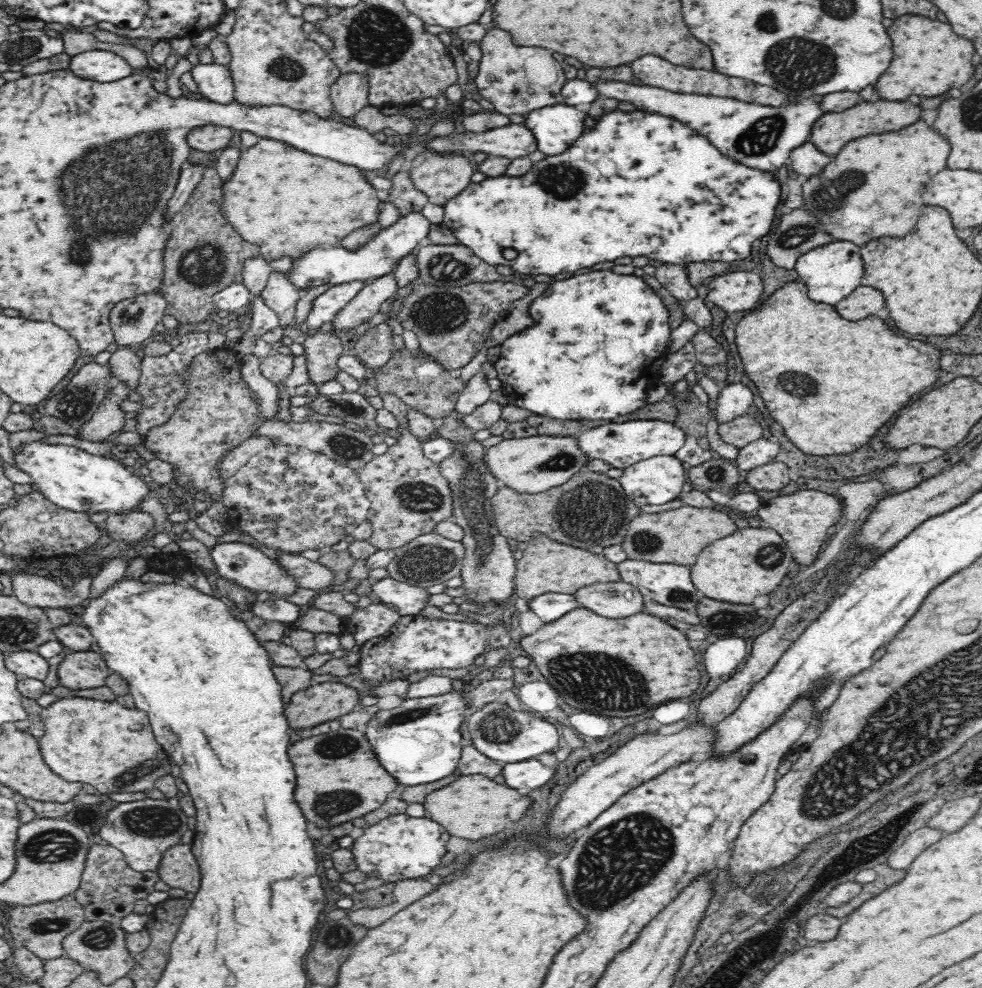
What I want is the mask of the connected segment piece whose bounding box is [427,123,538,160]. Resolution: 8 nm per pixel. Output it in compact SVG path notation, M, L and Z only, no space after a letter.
M523 123L493 128L481 133L465 131L461 134L438 137L428 144L434 152L485 152L488 156L509 158L528 157L538 150L536 137Z

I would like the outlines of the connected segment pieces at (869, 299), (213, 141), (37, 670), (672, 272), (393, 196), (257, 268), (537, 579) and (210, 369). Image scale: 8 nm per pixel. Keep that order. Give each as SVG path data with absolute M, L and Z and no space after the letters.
M860 286L848 298L844 298L844 302L836 304L836 310L846 320L862 320L866 316L876 314L882 308L884 308L882 292L870 286Z
M222 125L196 126L186 136L187 143L196 151L217 153L231 144L232 129Z
M16 651L5 657L5 666L19 678L28 677L39 681L46 680L49 665L45 658L34 651Z
M666 263L657 268L654 277L676 301L684 302L698 296L697 288L690 282L683 265Z
M398 172L391 182L392 187L385 198L398 209L400 216L408 216L411 212L420 213L424 205L428 204L428 196L413 186L408 172Z
M262 256L246 259L243 265L242 283L250 291L250 298L248 298L248 304L246 304L246 307L241 312L252 320L253 311L251 310L251 302L260 297L272 269L270 269L266 259Z
M542 533L536 534L527 542L522 557L515 561L515 567L516 576L513 580L515 594L527 601L549 592L574 594L591 584L621 580L616 564L606 559L602 553L593 554L586 549L565 545L546 537Z
M218 349L210 354L206 351L200 353L189 366L193 369L189 372L188 398L178 405L168 424L154 428L144 435L146 448L156 454L159 460L174 466L177 482L195 484L198 490L218 500L221 500L222 490L224 490L224 482L220 479L217 470L222 458L225 453L241 446L246 437L250 437L264 422L257 404L253 402L251 388L243 379L242 367L241 357L236 355L234 350Z

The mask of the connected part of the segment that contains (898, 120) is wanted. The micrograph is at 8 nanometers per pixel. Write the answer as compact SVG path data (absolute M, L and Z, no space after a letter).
M864 102L864 104L852 106L850 110L838 112L838 114L824 114L814 124L810 140L824 154L838 154L848 140L856 140L856 138L868 136L868 134L882 134L882 132L900 130L904 126L910 126L912 122L918 122L920 118L922 118L922 108L912 102L874 102L874 104Z

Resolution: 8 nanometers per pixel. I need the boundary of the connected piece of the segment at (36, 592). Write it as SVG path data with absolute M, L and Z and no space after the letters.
M30 572L10 575L13 594L20 602L38 608L64 608L85 604L92 579L82 578L71 588L63 588L56 582Z

